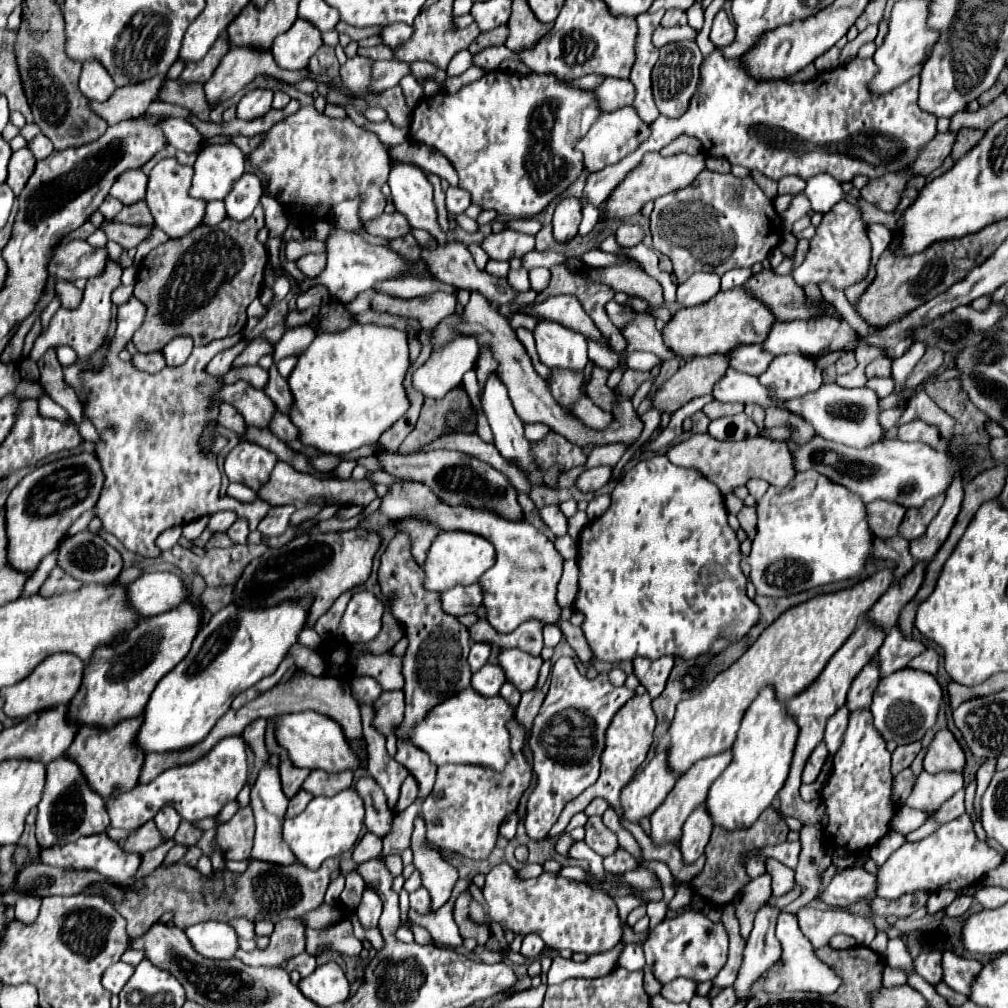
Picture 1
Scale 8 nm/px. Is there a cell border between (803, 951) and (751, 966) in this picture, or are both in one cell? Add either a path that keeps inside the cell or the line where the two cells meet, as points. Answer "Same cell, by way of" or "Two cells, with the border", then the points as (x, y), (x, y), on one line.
Two cells, with the border (779, 959), (781, 946), (779, 946), (779, 941), (776, 937), (776, 927), (778, 917), (781, 912)

